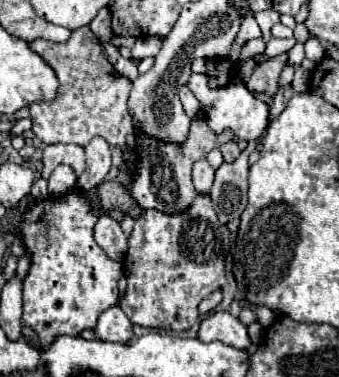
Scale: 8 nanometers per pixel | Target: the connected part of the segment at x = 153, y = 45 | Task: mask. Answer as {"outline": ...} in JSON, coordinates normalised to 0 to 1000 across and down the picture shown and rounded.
{"outline":[[[419,95],[419,101],[404,101],[401,117],[389,127],[389,154],[422,159],[437,151],[457,151],[472,135],[475,122],[478,101],[460,101],[460,95]]]}

